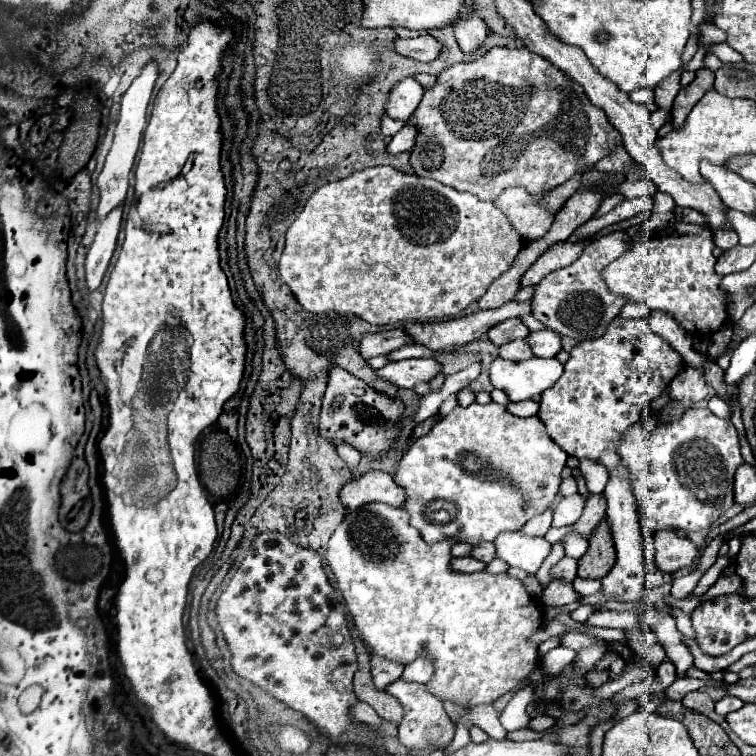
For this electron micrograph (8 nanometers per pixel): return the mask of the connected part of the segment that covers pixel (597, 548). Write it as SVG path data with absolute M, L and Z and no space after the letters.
M602 522L600 528L590 538L588 552L578 562L578 576L584 580L588 578L602 580L602 576L606 576L610 568L614 568L614 558L616 558L616 550L612 536L608 532L608 524Z

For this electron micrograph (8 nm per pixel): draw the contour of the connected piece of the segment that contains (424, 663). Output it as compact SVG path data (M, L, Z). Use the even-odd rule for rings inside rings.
M418 658L414 662L410 662L406 668L404 668L404 674L402 678L406 682L422 682L426 684L430 678L432 678L432 672L434 672L434 666L428 658Z

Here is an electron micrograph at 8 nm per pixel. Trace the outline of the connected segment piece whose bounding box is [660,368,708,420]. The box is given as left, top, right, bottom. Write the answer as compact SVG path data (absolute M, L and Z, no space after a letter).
M686 368L684 372L680 372L680 374L670 382L670 396L672 396L676 402L662 410L660 420L680 418L686 408L690 408L694 402L706 398L706 394L708 394L708 386L706 386L706 382L704 382L702 370Z

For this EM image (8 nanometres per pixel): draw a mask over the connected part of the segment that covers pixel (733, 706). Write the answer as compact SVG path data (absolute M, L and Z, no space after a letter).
M724 696L722 700L716 702L714 710L716 710L716 714L725 717L728 713L732 712L732 710L738 710L738 708L742 708L742 706L744 706L742 700L738 700L738 698L734 698L734 696Z

